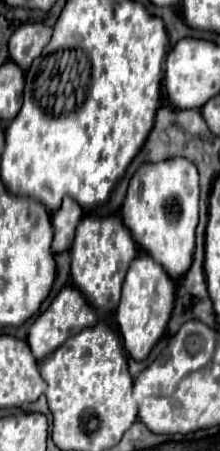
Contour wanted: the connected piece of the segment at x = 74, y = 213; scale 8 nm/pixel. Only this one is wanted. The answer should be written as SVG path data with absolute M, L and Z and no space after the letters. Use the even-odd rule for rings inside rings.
M63 198L61 208L51 216L53 220L53 252L65 252L71 248L75 238L77 222L81 220L83 210L73 198Z

